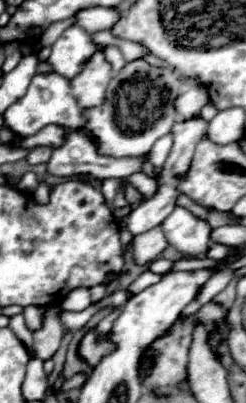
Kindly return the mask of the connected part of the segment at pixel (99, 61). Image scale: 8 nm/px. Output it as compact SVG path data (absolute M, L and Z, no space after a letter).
M97 50L91 60L85 62L83 70L69 80L75 102L81 110L97 108L105 100L105 90L113 78L113 68L107 62L103 50Z

